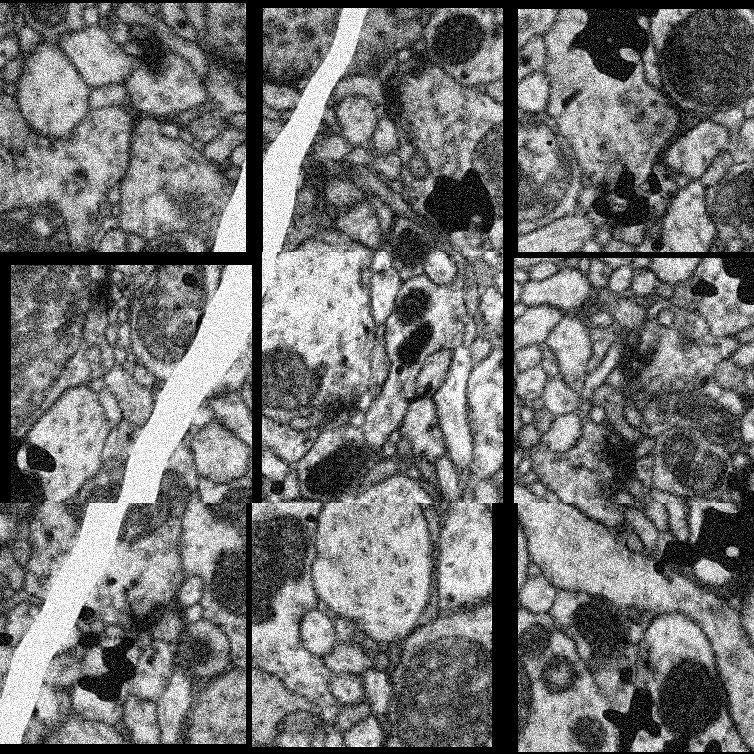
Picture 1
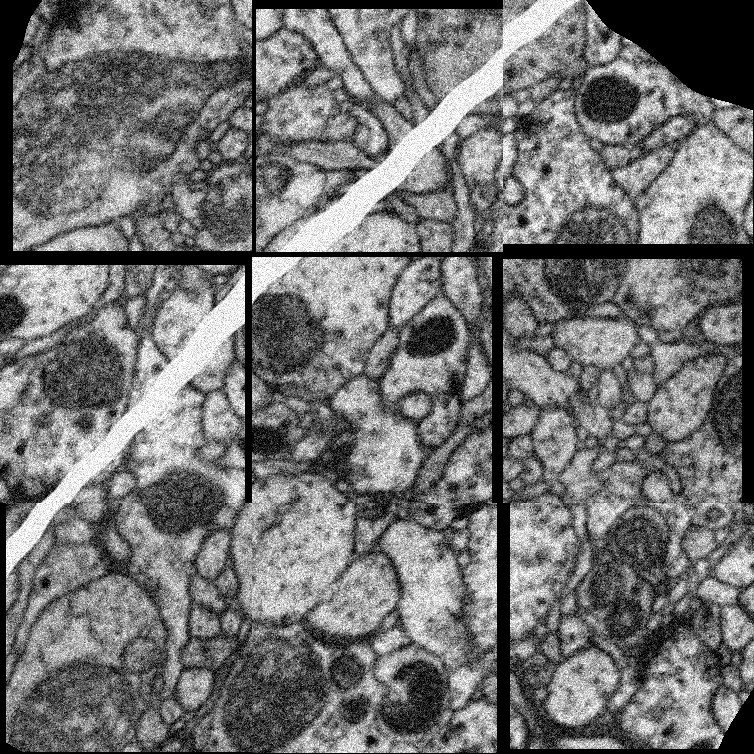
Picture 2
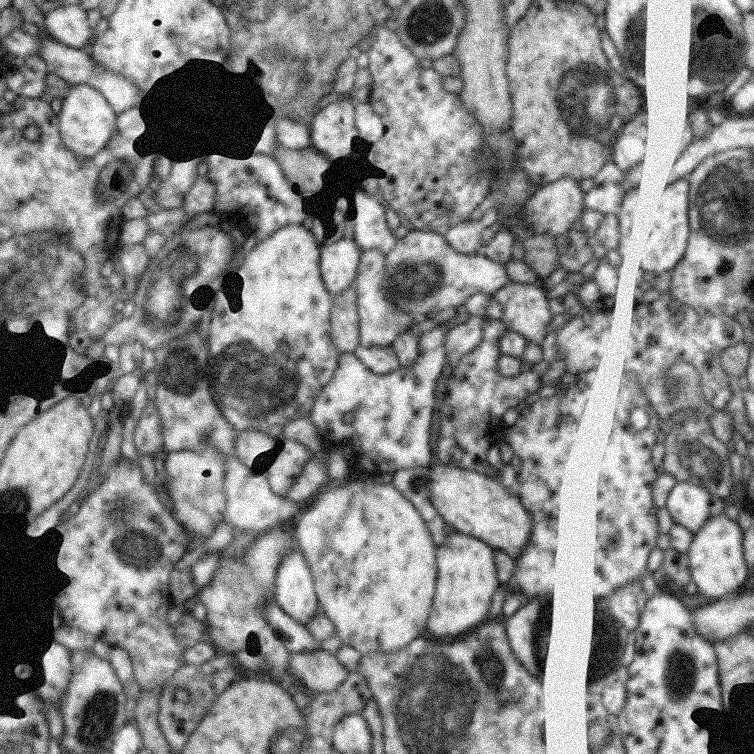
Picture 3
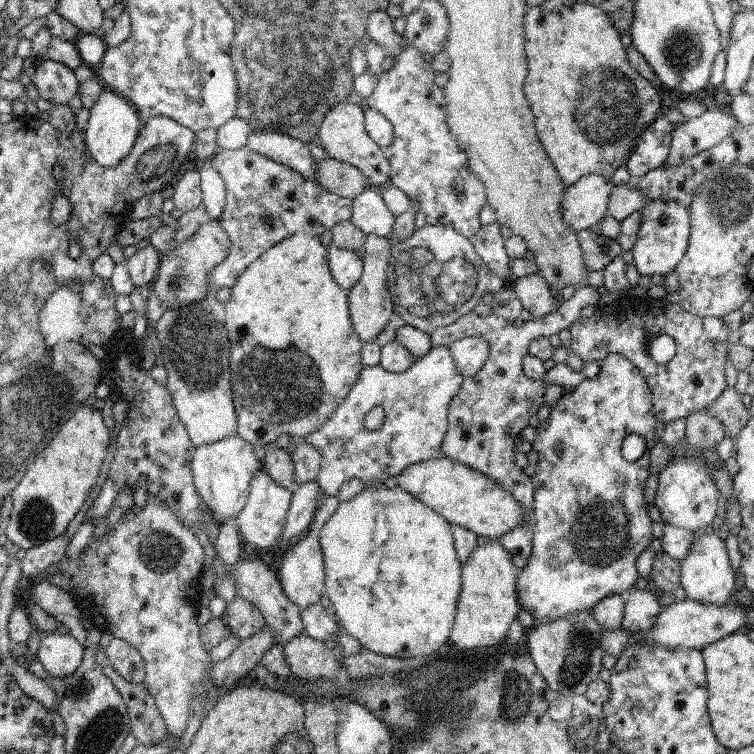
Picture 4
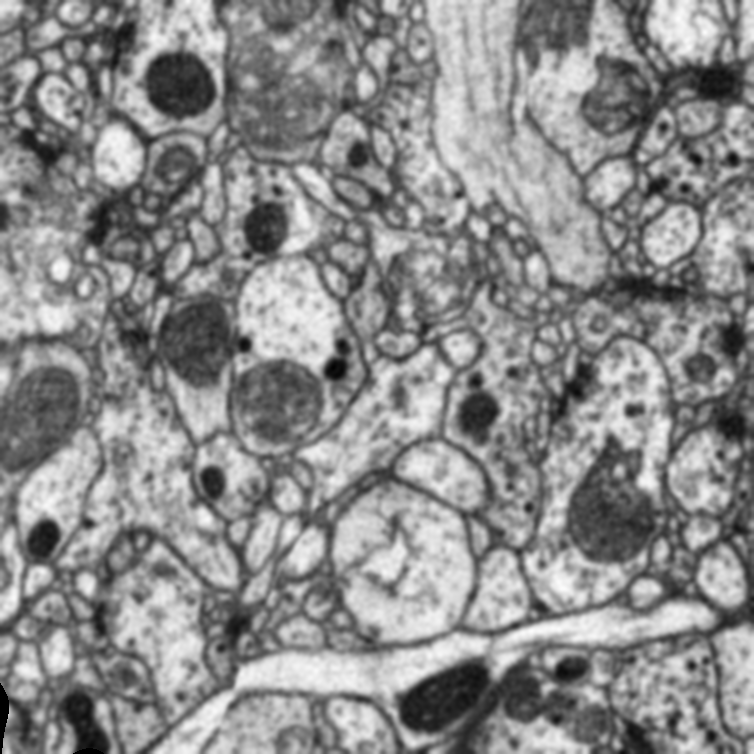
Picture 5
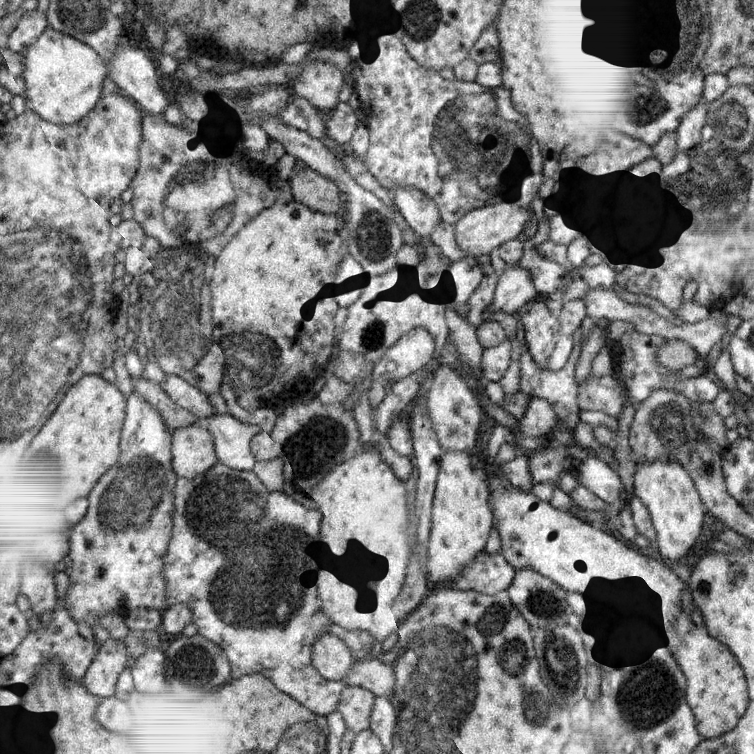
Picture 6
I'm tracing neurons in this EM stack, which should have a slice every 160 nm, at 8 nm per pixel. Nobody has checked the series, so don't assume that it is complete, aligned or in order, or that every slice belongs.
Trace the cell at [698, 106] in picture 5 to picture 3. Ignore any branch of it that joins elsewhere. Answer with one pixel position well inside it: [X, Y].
[735, 132]

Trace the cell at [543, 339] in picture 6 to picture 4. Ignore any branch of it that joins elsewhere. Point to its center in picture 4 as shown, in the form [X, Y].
[535, 295]

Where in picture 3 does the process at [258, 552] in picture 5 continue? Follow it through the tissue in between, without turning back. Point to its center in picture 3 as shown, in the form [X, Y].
[253, 506]

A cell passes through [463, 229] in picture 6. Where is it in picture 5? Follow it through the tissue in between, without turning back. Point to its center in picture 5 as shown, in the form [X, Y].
[606, 187]

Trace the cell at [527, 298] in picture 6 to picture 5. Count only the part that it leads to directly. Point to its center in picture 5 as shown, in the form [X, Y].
[461, 349]

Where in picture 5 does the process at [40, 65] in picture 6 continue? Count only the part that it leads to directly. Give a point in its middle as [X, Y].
[119, 161]

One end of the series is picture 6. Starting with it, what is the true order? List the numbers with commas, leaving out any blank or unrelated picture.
6, 1, 2, 3, 4, 5

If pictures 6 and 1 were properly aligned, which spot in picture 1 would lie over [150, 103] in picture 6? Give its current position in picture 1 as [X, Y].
[132, 107]

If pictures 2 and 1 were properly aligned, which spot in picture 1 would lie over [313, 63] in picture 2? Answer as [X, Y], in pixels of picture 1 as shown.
[141, 129]

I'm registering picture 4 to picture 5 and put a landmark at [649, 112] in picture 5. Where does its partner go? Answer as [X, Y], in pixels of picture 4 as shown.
[643, 125]

